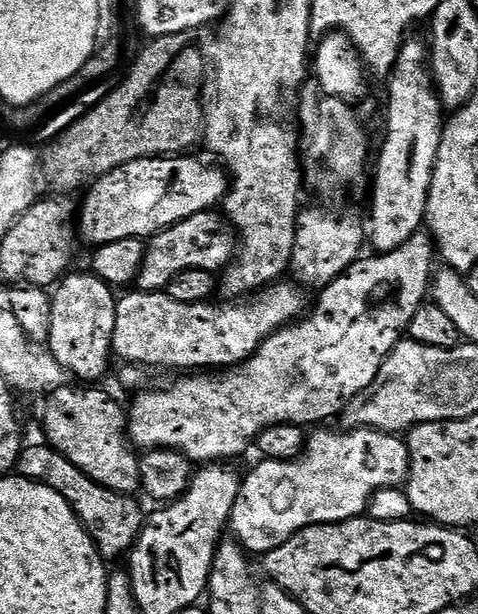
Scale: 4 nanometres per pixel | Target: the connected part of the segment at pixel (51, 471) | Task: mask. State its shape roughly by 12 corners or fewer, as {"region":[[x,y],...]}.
{"region":[[49,444],[17,472],[64,495],[98,554],[129,554],[144,521],[135,498],[96,484]]}

